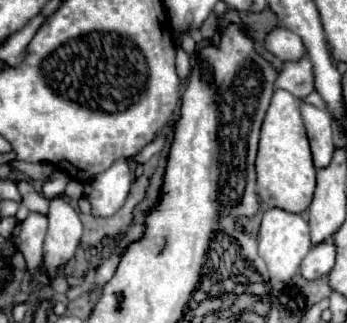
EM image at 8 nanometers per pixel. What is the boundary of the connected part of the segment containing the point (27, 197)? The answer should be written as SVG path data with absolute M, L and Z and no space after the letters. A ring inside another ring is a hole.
M19 181L17 189L21 193L21 203L19 203L19 211L17 211L17 219L25 219L31 211L37 211L39 215L47 215L49 209L49 201L29 183L29 181Z

